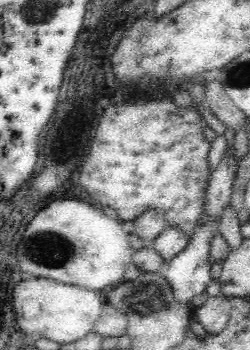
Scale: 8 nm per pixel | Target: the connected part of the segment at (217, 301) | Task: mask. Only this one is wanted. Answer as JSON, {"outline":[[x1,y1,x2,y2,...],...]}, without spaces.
{"outline":[[214,296,208,298,203,306,196,310,198,323,206,329,208,333,219,333,228,326,232,314,231,300,224,296]]}

